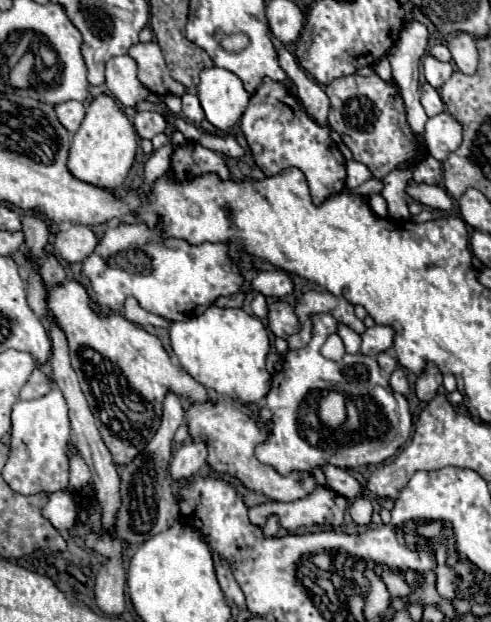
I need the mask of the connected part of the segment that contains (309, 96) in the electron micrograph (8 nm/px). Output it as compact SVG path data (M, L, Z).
M274 36L270 40L272 40L274 48L276 48L278 62L280 62L282 70L288 74L288 78L294 82L294 86L298 90L298 98L300 98L302 106L306 108L306 112L318 124L326 124L326 116L328 116L328 110L330 110L330 100L328 100L326 92L316 82L306 78L304 70L298 66L298 62L294 58L294 54L290 54L280 40L276 40Z

